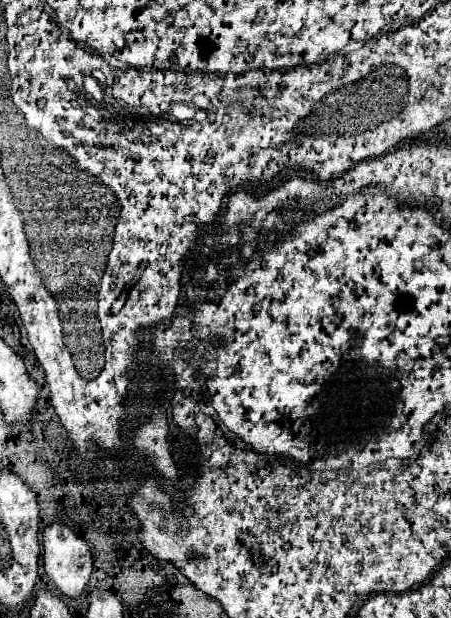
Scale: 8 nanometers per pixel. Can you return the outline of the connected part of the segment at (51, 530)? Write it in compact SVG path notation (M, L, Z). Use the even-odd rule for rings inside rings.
M51 522L43 530L43 568L47 576L57 584L59 592L69 598L79 598L85 590L91 570L93 570L93 558L87 542L77 536L69 526L61 522Z

